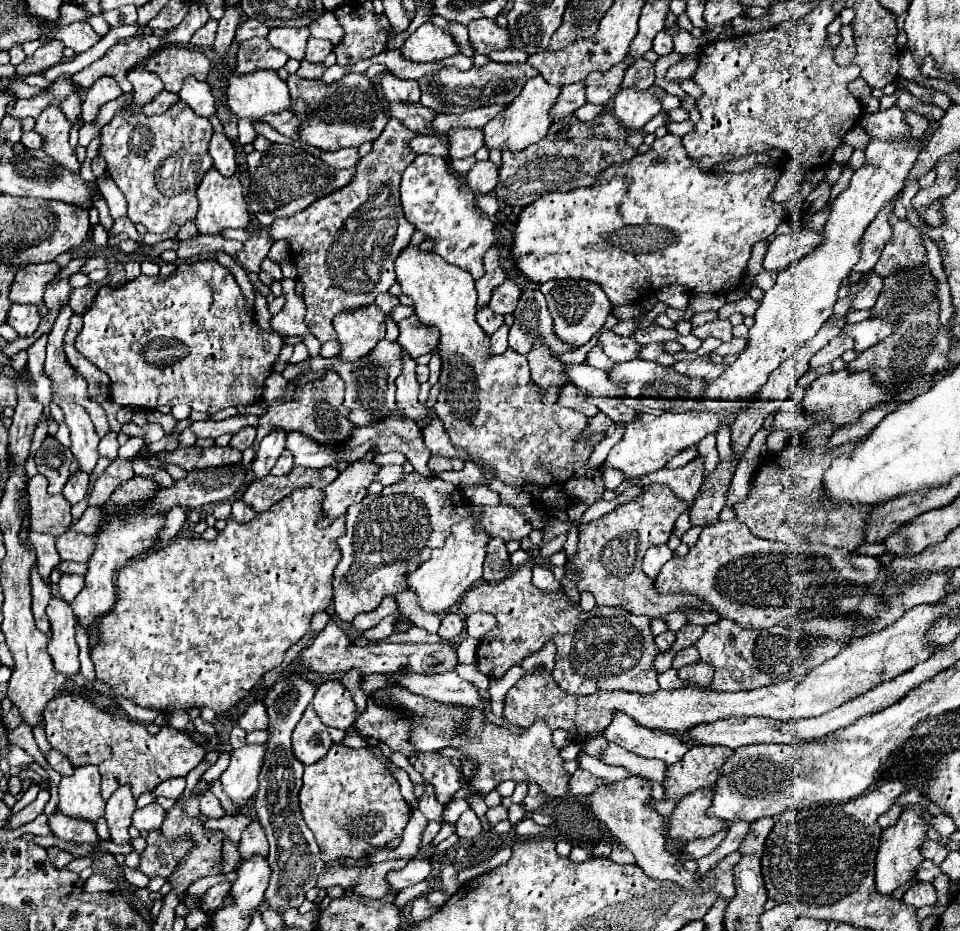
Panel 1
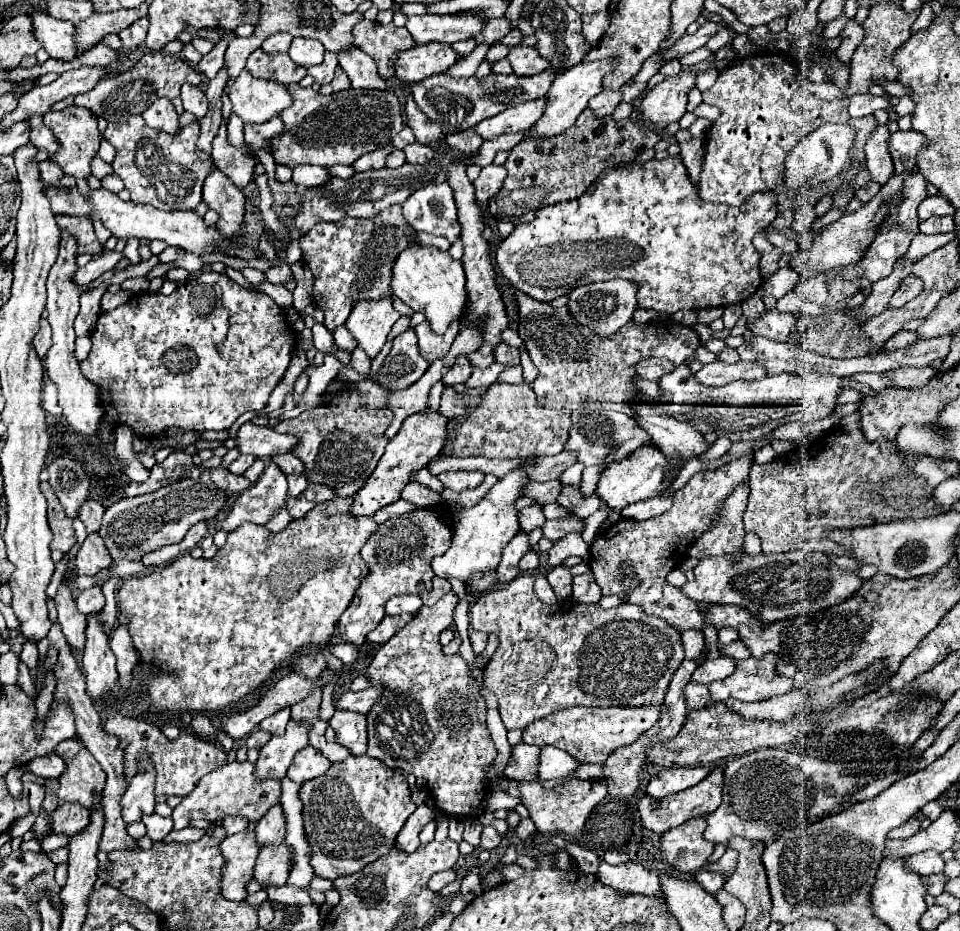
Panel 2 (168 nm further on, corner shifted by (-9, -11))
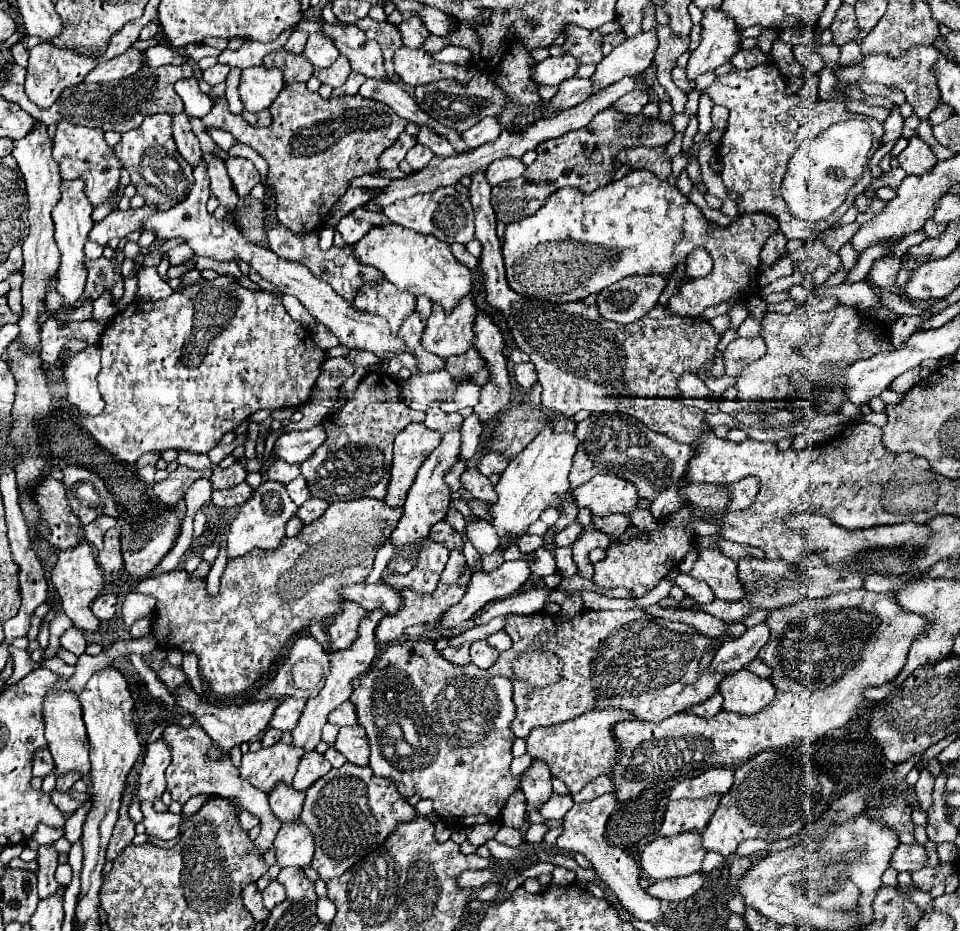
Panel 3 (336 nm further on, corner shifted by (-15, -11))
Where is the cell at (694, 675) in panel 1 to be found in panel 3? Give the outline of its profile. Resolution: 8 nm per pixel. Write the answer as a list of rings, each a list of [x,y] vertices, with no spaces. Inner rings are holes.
[[[765,623],[749,627],[739,639],[725,641],[719,647],[715,659],[711,661],[711,669],[731,675],[747,667],[757,657],[759,649],[767,643],[767,639],[769,639],[769,627]]]

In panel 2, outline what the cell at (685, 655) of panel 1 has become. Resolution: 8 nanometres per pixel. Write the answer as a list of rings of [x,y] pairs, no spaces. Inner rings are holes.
[[[683,631],[681,633],[681,645],[685,649],[685,657],[691,661],[697,661],[701,665],[701,653],[705,649],[705,637],[703,631]]]

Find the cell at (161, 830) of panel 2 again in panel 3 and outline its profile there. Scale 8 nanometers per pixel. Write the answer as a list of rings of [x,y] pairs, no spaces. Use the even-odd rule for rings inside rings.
[[[141,801],[141,811],[143,811],[143,825],[149,835],[157,835],[165,841],[175,839],[179,835],[181,815],[173,815],[169,811],[159,813],[153,809],[151,801]]]

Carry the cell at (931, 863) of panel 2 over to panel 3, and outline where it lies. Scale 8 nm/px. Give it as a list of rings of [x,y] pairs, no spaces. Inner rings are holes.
[[[899,843],[899,847],[895,849],[889,865],[895,871],[909,871],[909,873],[913,873],[913,871],[923,869],[925,861],[927,861],[927,855],[925,855],[923,845],[919,845],[919,843],[911,843],[911,845]]]

